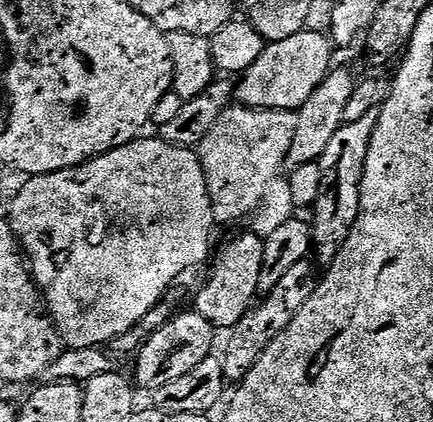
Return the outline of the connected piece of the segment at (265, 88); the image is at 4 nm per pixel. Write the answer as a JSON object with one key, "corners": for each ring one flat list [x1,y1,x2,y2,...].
{"corners":[[305,28,289,39,265,45,262,56,254,60,251,68,245,70,239,79,235,87,235,101,241,107,253,110,298,111,300,106,310,100,333,69,334,42,327,33,324,34]]}

